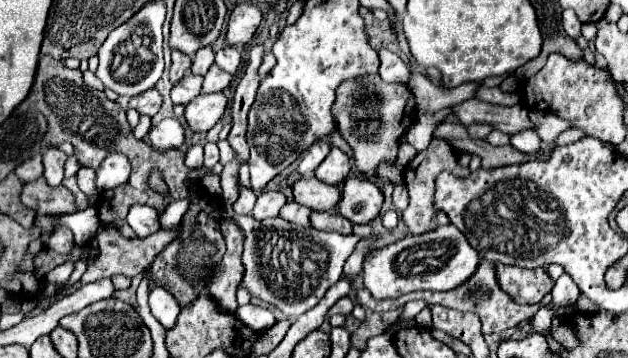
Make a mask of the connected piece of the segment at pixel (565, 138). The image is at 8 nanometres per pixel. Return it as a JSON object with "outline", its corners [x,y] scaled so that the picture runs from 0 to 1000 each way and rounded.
{"outline":[[[900,363],[900,369],[893,369],[890,380],[887,380],[887,391],[884,391],[884,413],[890,413],[890,408],[903,408],[903,402],[909,402],[912,391],[919,397],[919,391],[925,391],[932,374],[925,369],[925,363]]]}

